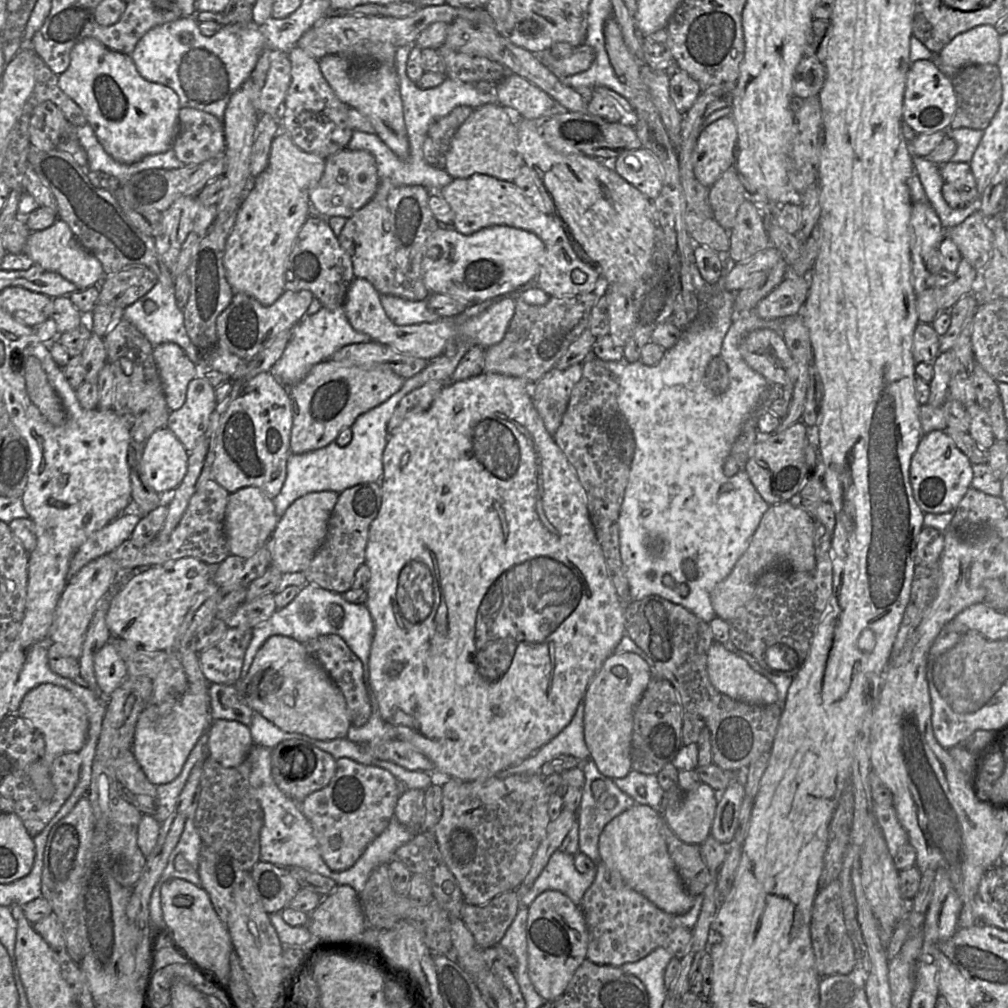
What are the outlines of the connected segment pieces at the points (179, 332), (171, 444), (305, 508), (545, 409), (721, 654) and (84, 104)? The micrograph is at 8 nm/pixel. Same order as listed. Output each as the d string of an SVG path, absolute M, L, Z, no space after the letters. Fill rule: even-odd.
M158 281L143 297L125 308L123 318L132 323L153 346L158 346L162 343L175 343L184 350L195 364L200 361L200 350L193 344L187 334L183 309L179 308L177 305L174 286L165 286ZM149 300L155 302L157 305L157 310L152 313L146 313L144 309L146 301Z
M169 428L156 430L148 439L142 457L145 482L156 492L169 496L186 475L189 454Z
M334 491L312 492L298 498L288 507L266 543L271 553L271 567L282 574L304 572L308 568L325 541L328 521L338 497L339 493Z
M581 364L565 370L555 367L531 385L531 399L551 436L561 425L571 392L581 376Z
M714 641L709 648L707 671L712 685L719 692L734 700L754 705L770 705L778 701L778 691L775 685L768 678L753 670L743 658L727 650L718 641Z
M86 38L71 50L69 67L59 75L58 85L81 107L99 142L115 160L133 164L145 156L172 149L179 132L179 96L167 86L144 79L129 55L112 51L94 38Z

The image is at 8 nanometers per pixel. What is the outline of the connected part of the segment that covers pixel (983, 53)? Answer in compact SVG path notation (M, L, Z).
M977 26L955 36L933 62L949 77L966 65L996 65L1000 59L1000 36L994 26Z

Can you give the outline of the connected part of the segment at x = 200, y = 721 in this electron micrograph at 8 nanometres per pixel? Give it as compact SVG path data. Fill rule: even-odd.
M190 689L165 703L150 705L139 715L134 732L132 752L144 772L155 786L176 779L196 743L211 725L210 695Z

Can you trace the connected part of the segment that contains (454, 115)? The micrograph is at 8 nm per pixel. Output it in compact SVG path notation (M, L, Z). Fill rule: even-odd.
M457 106L449 114L437 119L430 126L427 136L432 138L436 148L435 165L433 167L444 170L451 140L474 110L476 109L469 106Z

